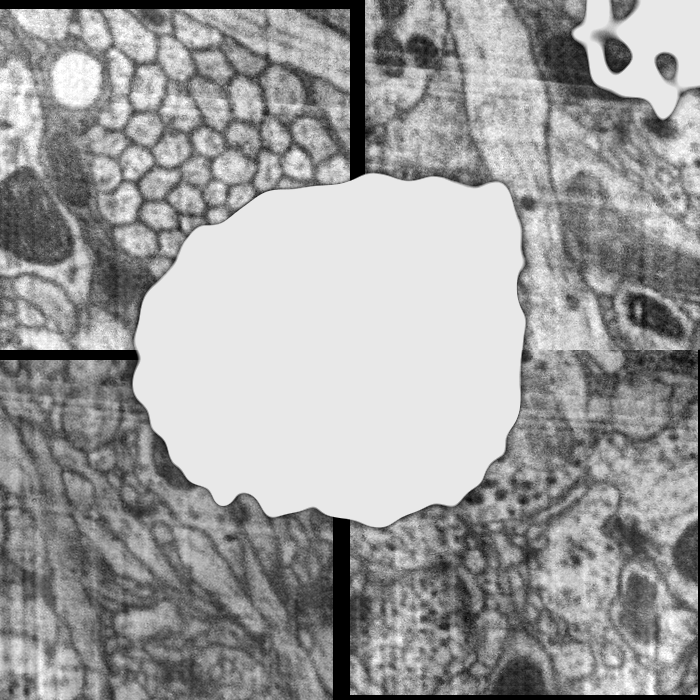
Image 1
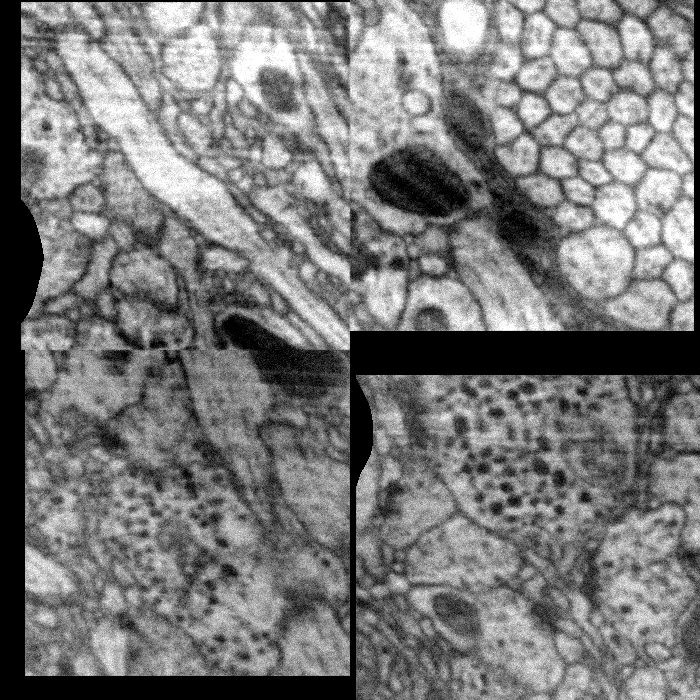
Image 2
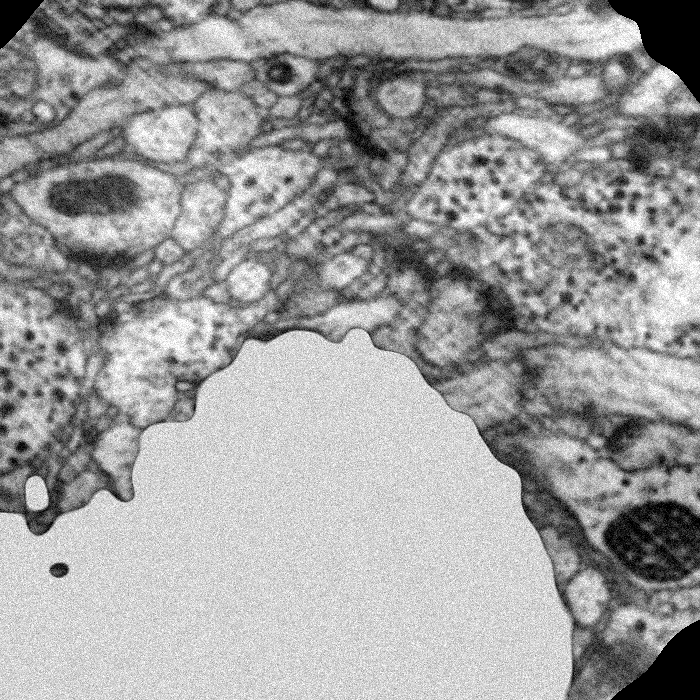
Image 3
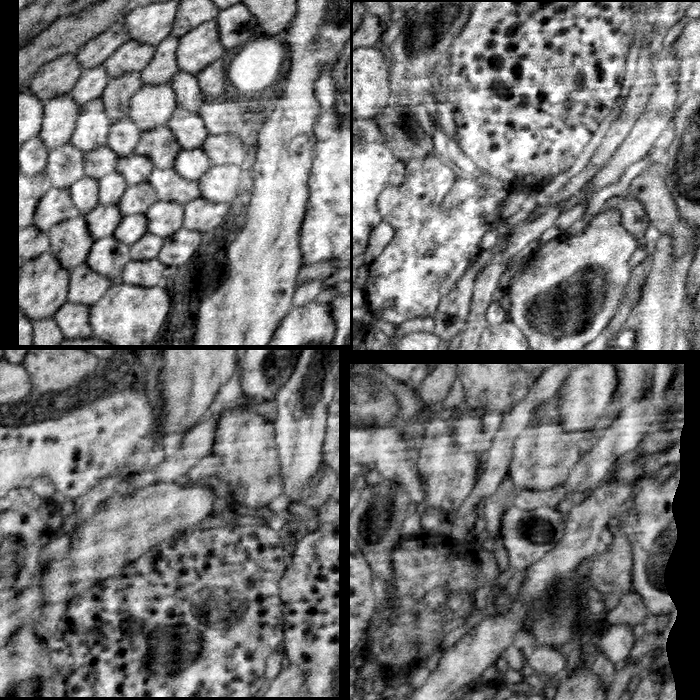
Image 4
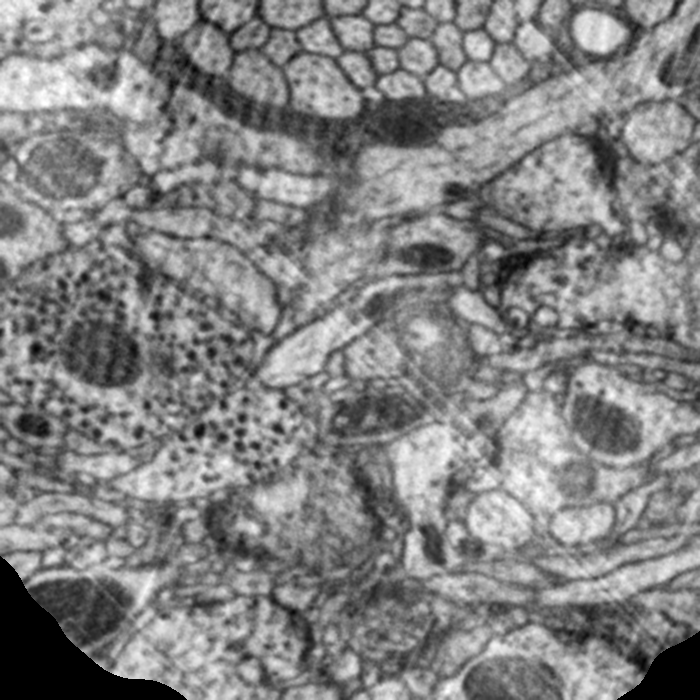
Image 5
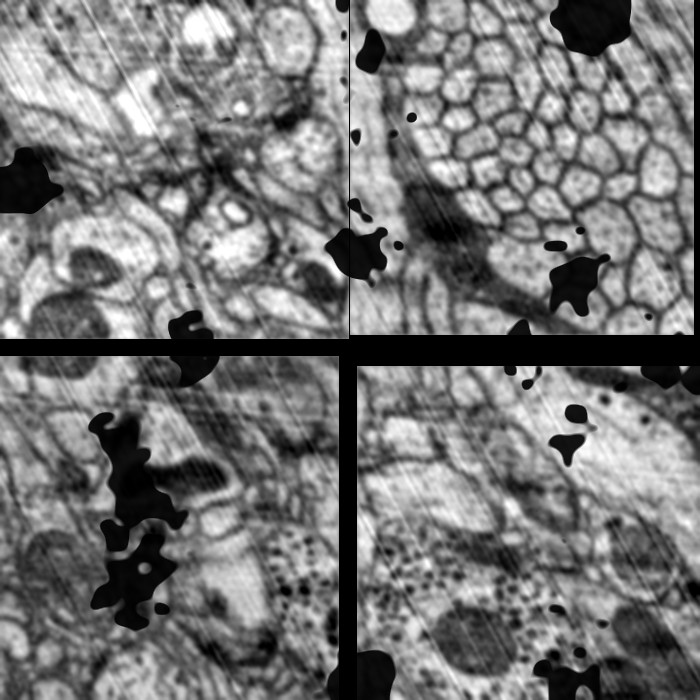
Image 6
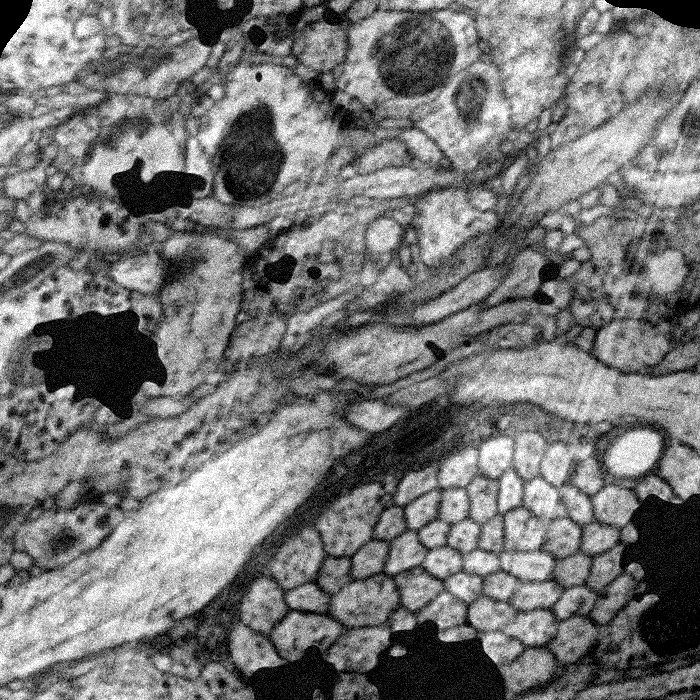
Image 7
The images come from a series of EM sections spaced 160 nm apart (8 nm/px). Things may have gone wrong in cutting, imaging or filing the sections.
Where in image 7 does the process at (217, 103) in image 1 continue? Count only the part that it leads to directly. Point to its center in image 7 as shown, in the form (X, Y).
(574, 570)

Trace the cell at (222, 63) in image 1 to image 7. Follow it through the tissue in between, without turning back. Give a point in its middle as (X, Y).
(608, 566)

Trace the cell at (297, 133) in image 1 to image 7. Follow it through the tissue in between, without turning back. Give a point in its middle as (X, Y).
(534, 666)

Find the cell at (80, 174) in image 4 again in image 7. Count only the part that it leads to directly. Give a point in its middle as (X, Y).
(484, 615)

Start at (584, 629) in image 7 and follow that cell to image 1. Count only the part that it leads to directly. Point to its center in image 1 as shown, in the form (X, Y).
(285, 96)

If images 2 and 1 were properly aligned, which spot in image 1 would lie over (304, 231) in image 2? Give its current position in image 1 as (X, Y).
(191, 597)

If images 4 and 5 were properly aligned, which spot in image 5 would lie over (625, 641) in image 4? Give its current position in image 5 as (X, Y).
(408, 694)

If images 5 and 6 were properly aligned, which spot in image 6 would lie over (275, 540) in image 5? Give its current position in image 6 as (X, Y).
(204, 613)

